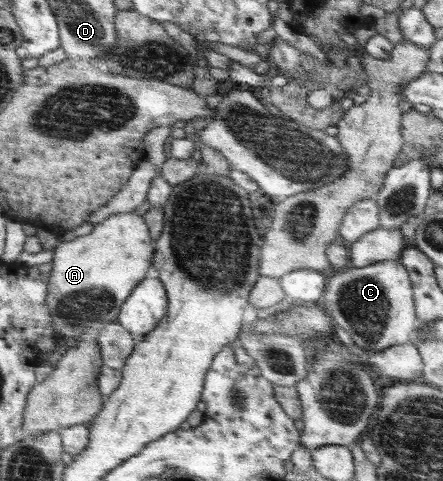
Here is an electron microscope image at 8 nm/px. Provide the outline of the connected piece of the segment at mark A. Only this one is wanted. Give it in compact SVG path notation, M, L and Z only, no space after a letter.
M121 213L93 226L92 231L68 242L58 241L53 254L51 281L48 284L47 304L53 316L55 329L64 336L72 338L82 336L88 328L102 328L94 324L108 324L119 318L119 312L127 296L145 279L146 272L153 264L155 254L154 240L143 216L133 213Z

